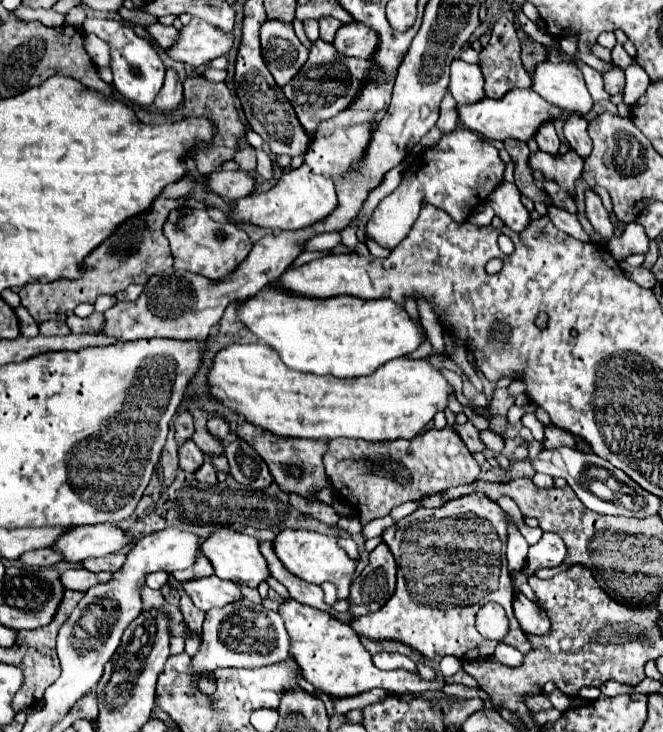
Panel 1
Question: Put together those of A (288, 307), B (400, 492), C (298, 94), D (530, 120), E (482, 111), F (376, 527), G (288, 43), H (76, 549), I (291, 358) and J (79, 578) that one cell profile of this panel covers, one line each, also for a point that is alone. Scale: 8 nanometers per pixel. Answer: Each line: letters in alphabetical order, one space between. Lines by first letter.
A I
B
C
D E
F
G
H
J

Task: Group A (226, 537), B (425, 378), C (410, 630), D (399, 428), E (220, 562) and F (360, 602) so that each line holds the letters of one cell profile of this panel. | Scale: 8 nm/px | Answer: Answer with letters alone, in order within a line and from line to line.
A E
B D
C
F

